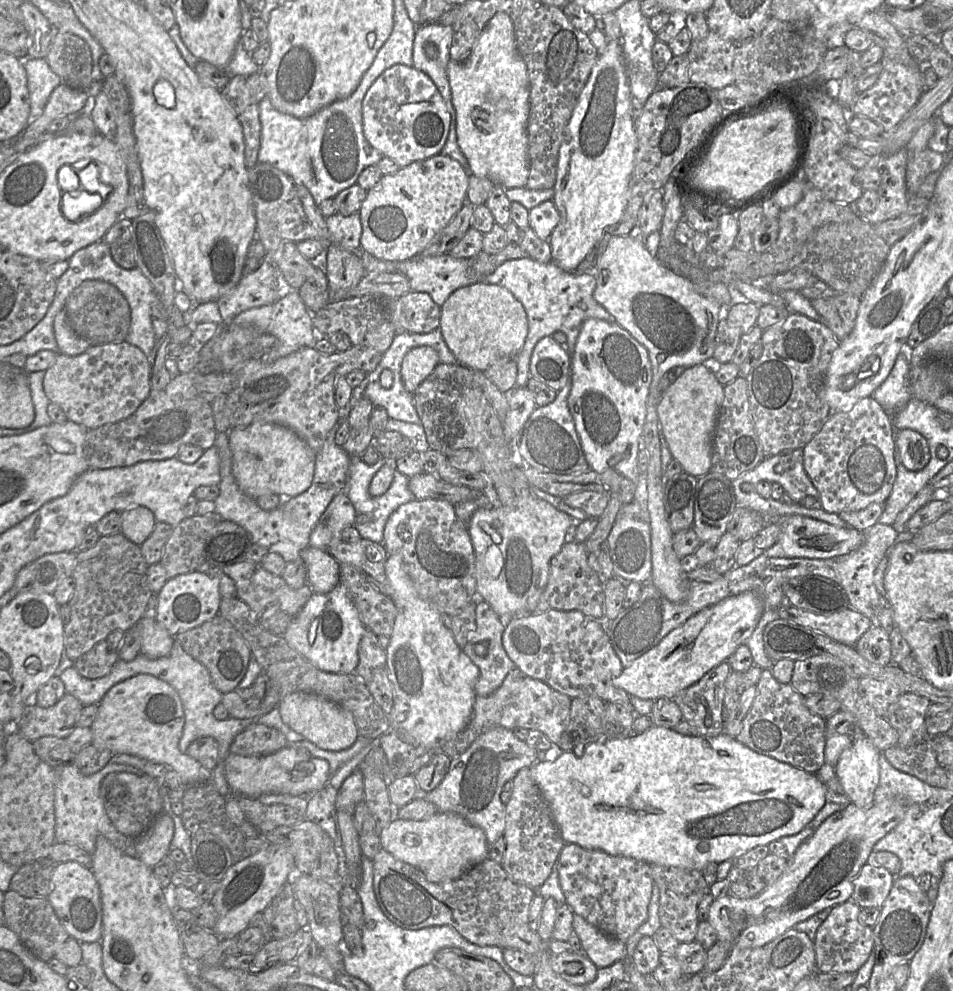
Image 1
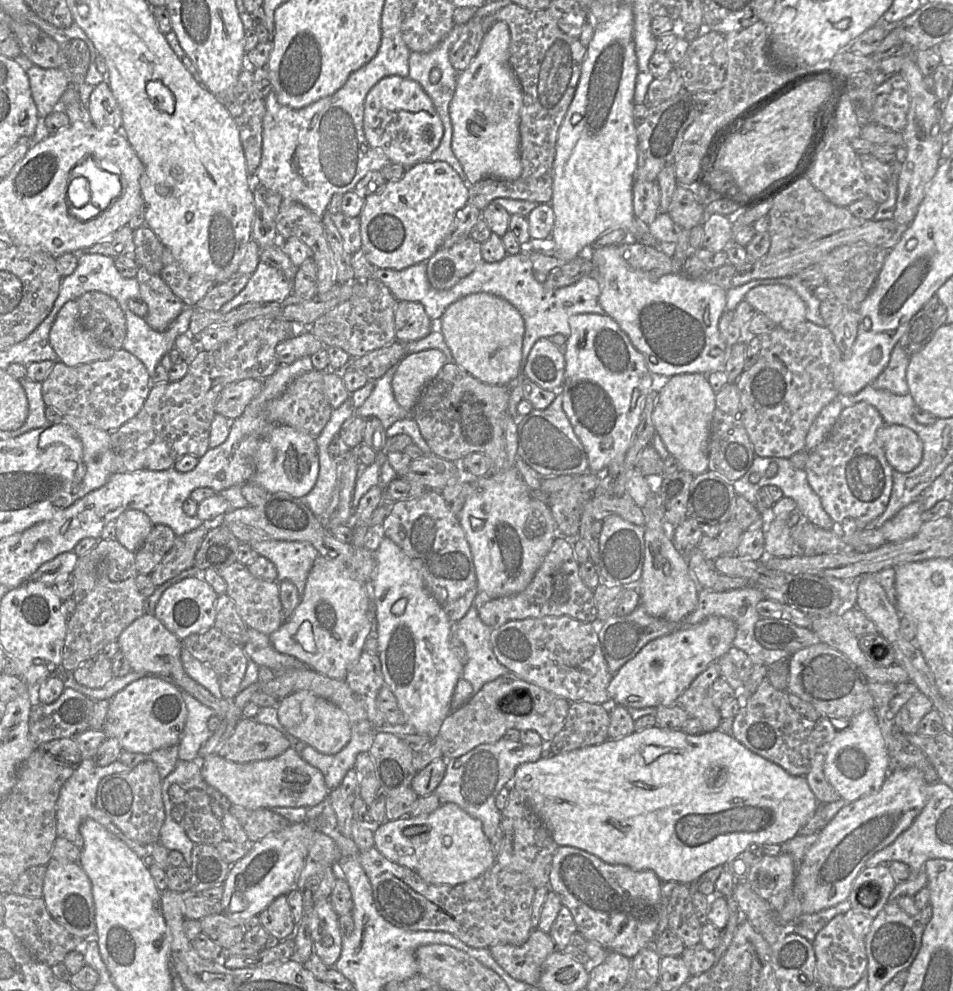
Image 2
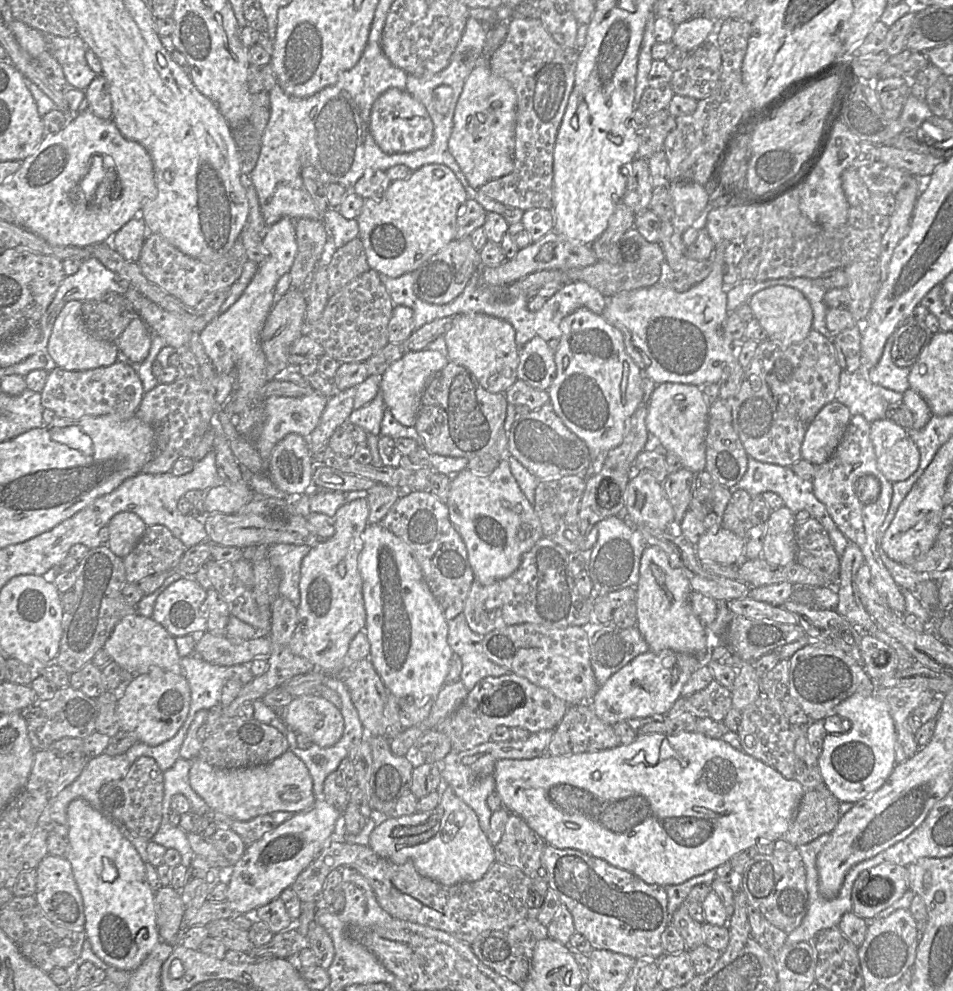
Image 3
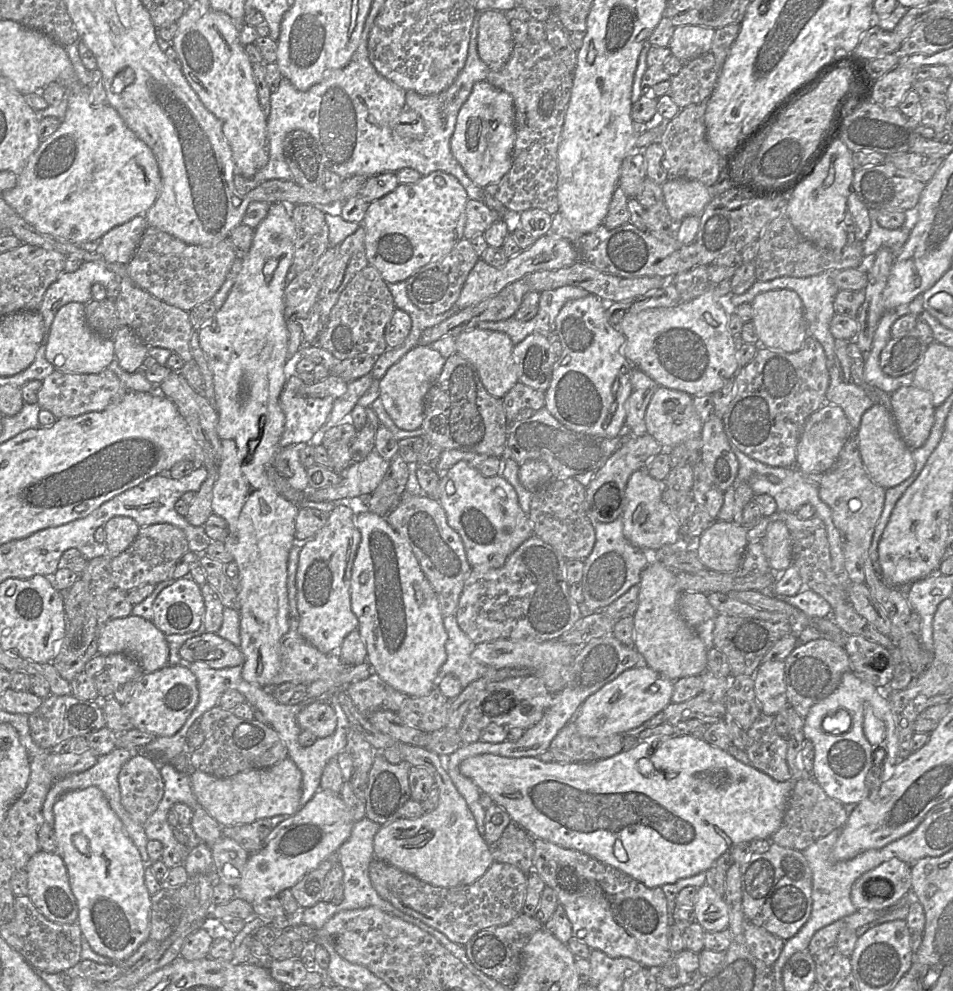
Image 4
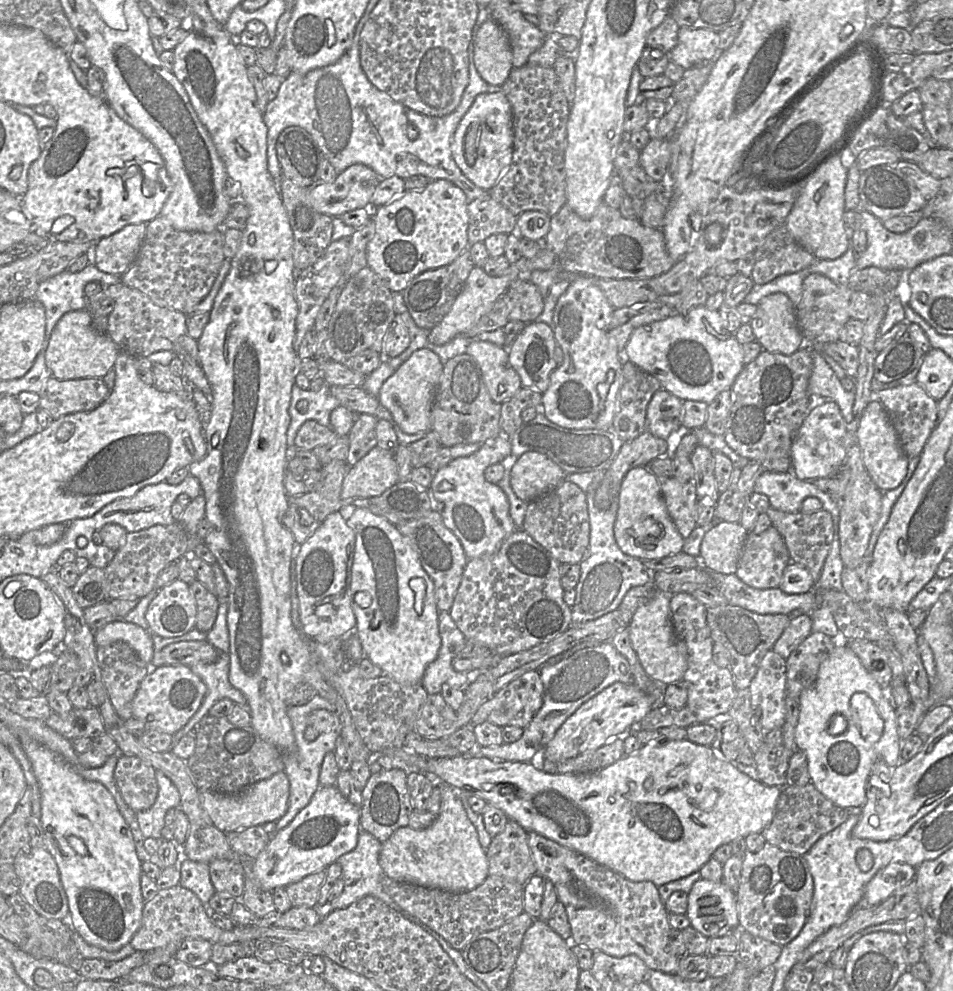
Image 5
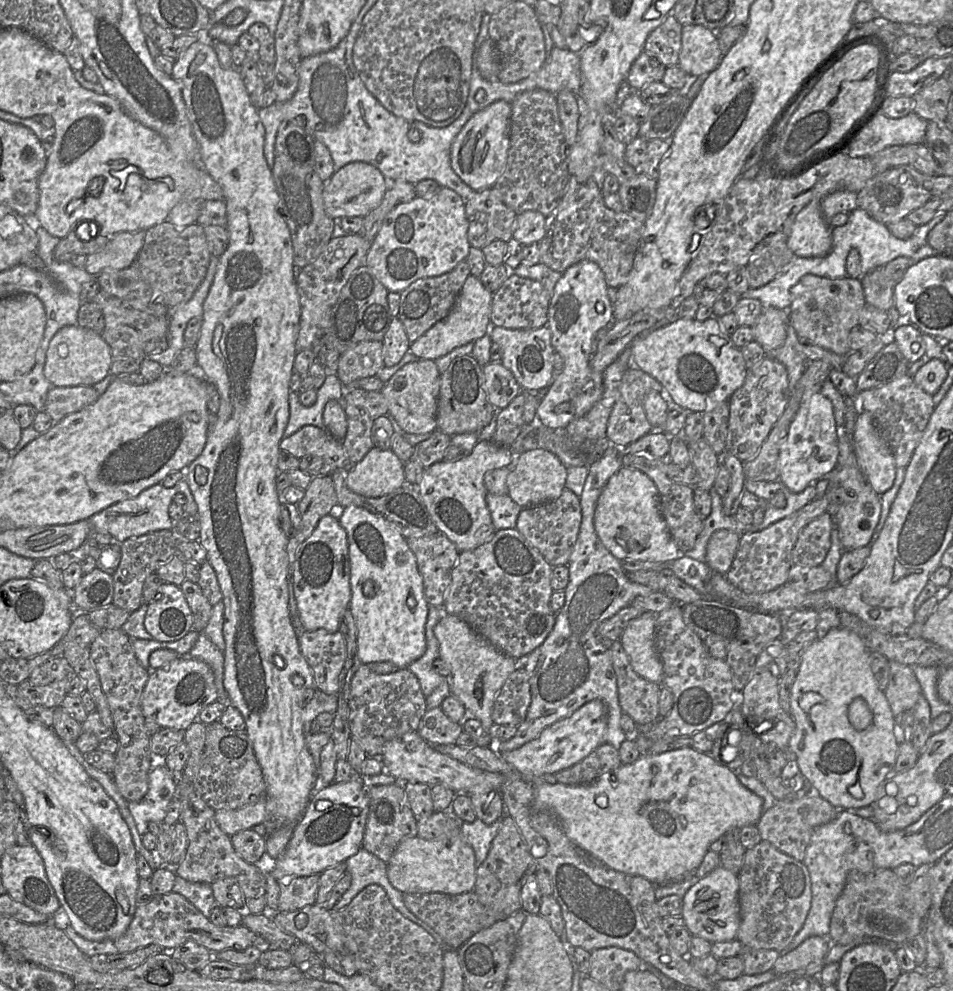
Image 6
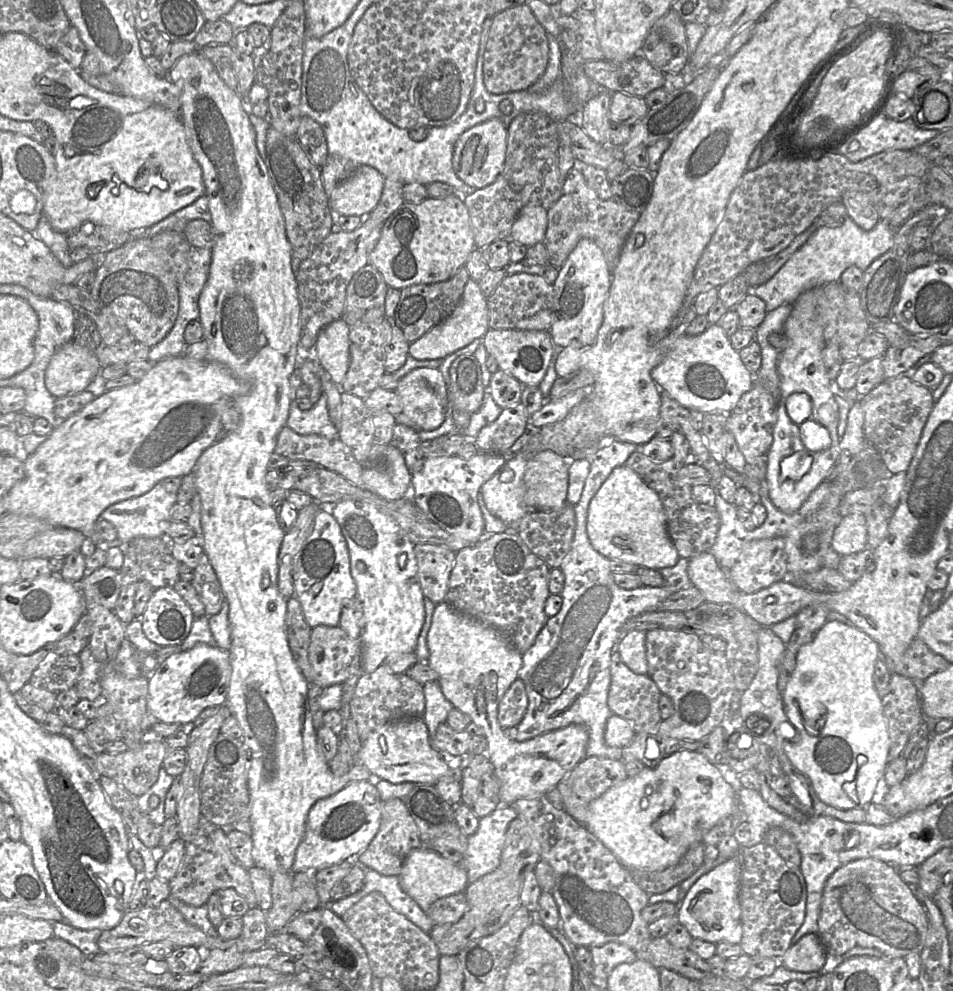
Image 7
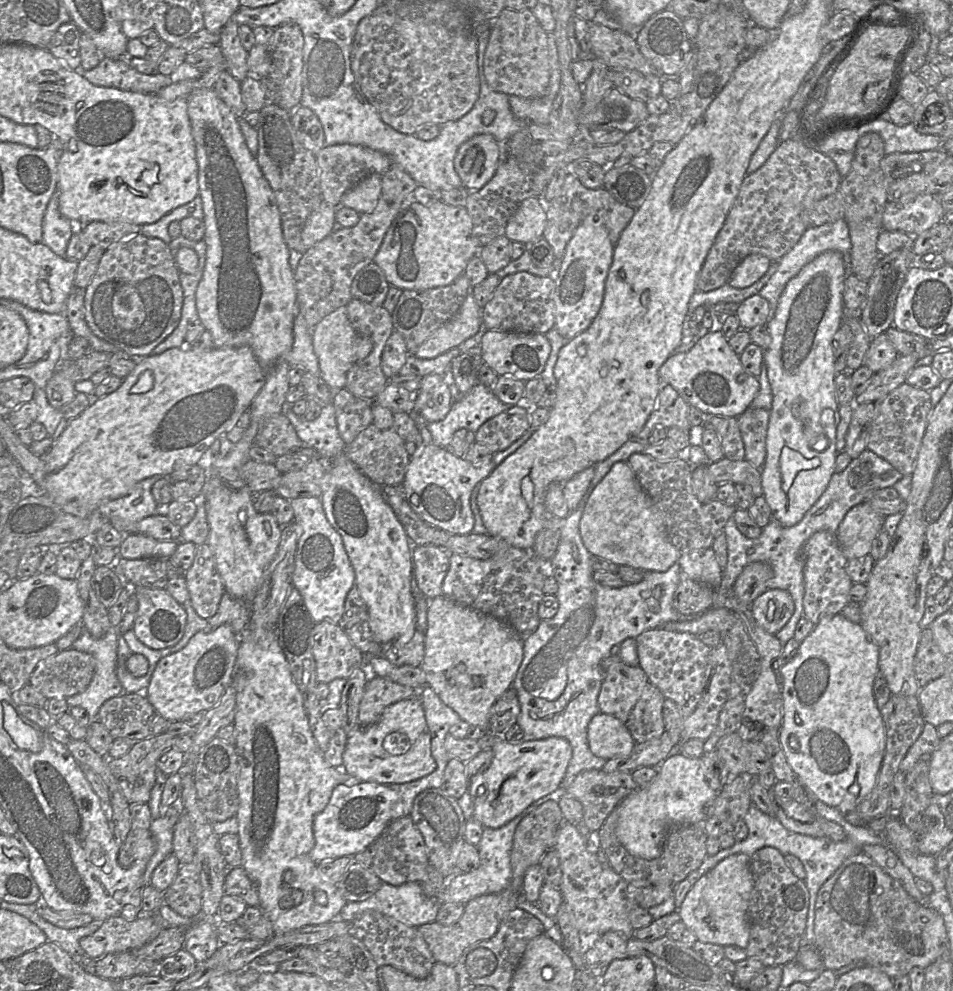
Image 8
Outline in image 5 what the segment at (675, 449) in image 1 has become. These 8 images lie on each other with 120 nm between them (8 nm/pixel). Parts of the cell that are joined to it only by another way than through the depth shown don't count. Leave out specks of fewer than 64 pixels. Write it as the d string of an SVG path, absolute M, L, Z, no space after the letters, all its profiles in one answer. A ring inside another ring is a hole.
M656 391L647 407L647 431L654 436L666 440L668 436L681 426L683 401L666 391Z

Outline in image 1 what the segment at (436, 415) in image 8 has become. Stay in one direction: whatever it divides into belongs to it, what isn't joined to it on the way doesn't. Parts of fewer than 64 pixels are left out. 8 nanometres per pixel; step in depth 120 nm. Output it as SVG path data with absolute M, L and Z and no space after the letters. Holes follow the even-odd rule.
M420 346L411 349L401 364L401 377L405 389L414 393L419 384L432 373L438 363L439 356L434 348Z

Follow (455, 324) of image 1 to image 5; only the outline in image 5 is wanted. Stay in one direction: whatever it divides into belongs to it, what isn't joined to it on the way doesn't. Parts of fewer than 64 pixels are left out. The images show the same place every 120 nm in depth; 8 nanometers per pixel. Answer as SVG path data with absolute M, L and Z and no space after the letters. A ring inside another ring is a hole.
M475 338L470 341L466 354L471 355L480 366L485 386L494 402L502 404L510 399L522 387L520 376L510 365L508 350L504 347Z

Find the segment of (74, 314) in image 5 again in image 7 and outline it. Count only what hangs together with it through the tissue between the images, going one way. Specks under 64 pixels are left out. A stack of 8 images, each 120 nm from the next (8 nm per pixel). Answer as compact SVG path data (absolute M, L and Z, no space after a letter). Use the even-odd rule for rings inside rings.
M71 341L52 356L45 385L55 398L78 394L100 374L101 368L95 351Z

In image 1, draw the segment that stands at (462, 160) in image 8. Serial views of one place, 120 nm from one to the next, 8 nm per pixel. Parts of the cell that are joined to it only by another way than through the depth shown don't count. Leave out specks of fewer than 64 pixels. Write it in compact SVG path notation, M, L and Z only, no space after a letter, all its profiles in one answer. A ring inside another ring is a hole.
M505 12L496 13L479 36L469 57L463 62L451 59L447 67L452 103L456 111L457 143L468 160L469 172L487 178L504 189L523 188L529 177L527 122L529 117L529 79L520 55L513 22Z

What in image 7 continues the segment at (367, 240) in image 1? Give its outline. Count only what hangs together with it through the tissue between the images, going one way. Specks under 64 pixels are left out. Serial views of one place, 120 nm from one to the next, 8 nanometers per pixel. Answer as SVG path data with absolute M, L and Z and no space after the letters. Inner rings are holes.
M459 194L430 198L419 204L404 202L383 224L380 239L369 255L369 263L383 276L389 287L404 289L415 284L431 284L453 277L465 266L476 248L468 209Z

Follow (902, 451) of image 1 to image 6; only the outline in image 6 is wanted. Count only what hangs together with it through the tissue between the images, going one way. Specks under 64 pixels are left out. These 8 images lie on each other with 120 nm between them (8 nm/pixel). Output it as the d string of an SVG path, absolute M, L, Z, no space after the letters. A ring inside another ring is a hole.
M861 411L857 417L853 448L858 465L873 490L878 495L889 490L896 477L895 459L867 411Z

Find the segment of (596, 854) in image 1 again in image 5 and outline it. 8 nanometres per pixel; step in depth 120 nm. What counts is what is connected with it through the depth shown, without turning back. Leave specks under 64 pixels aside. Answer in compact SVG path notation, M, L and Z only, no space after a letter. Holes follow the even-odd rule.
M528 832L527 840L537 873L553 883L558 901L565 907L571 928L571 944L588 948L592 952L601 951L614 957L634 954L643 960L649 970L658 970L667 974L677 973L679 957L672 952L669 944L669 934L672 929L669 925L669 912L660 899L658 886L650 881L631 881L536 832Z

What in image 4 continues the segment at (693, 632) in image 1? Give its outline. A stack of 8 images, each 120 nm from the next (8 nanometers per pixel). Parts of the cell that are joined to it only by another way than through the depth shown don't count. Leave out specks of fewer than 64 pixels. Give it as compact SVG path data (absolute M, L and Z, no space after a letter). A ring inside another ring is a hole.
M642 658L641 665L622 672L583 702L573 719L577 731L581 736L590 738L624 734L628 730L642 725L662 711L671 702L673 686L674 682L672 680L645 665Z

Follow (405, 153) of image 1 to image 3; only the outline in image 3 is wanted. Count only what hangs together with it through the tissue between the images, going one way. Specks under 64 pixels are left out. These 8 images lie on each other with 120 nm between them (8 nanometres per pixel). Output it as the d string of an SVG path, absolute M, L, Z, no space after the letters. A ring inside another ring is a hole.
M389 88L374 102L370 115L370 132L387 154L410 153L427 148L433 141L434 125L425 106L406 90Z

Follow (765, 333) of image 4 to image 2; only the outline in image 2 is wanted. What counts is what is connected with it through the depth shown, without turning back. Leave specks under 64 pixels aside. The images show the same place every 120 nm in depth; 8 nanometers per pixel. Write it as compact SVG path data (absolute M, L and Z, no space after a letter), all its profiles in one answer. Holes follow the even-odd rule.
M760 285L751 289L745 301L765 315L776 328L793 331L806 321L806 305L800 296L785 285Z

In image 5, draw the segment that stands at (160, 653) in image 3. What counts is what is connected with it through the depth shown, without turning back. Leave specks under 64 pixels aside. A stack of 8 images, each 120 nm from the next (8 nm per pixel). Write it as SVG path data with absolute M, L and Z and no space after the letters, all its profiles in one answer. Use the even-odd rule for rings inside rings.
M118 619L95 631L95 643L97 646L107 646L116 642L127 643L140 659L150 664L154 656L151 635L153 634L136 624Z

